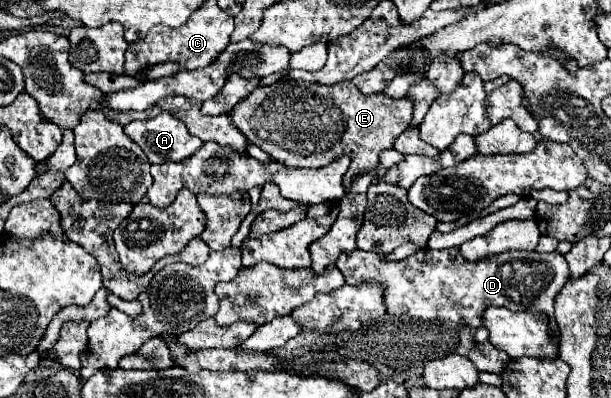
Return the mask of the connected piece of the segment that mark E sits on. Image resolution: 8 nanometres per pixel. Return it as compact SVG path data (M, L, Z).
M277 81L269 87L257 87L245 101L241 101L229 117L239 127L243 135L263 151L267 151L275 161L283 163L285 167L323 167L335 161L339 155L351 157L351 169L345 177L345 183L351 181L355 175L367 173L379 165L379 153L383 149L391 149L393 141L407 129L411 121L413 103L403 99L391 99L385 93L377 95L363 95L351 81L341 81L335 85L319 85L319 83L295 83L295 81Z

